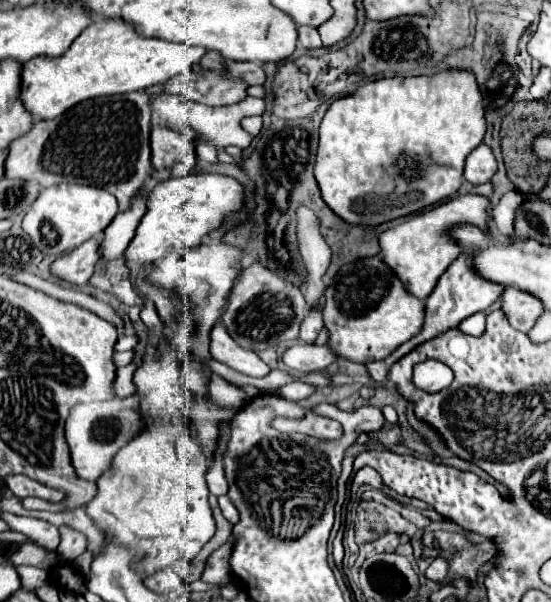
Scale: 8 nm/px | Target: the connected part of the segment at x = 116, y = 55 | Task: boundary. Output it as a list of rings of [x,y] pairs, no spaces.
[[[97,18],[79,34],[65,54],[57,58],[37,56],[25,62],[21,98],[35,120],[49,120],[89,98],[125,94],[145,90],[153,84],[163,84],[169,78],[191,70],[203,54],[205,50],[201,46],[143,38],[131,22],[121,18]]]

